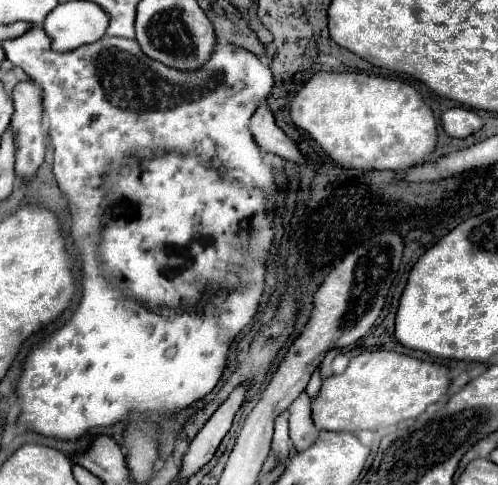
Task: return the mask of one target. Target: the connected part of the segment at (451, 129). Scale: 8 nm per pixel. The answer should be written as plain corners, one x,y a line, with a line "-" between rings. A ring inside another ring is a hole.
452,107
442,115
442,127
450,137
468,137
482,127
482,119
464,107

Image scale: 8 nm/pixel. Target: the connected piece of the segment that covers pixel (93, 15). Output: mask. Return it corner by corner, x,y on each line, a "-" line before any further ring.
60,3
44,21
44,31
56,51
72,51
80,45
98,41
108,29
108,13
96,3

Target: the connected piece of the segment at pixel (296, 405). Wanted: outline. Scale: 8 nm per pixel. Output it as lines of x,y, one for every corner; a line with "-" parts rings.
302,393
288,407
288,415
290,415
290,439
298,451
304,451
308,445
312,445
312,441
318,435
318,429
314,427
314,421
312,421
310,397

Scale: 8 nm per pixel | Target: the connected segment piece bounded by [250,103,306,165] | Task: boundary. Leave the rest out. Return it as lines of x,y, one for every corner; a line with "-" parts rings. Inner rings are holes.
262,103
252,121
252,135
256,139
256,143
266,151
266,153
274,153
286,161
292,161
296,165
306,165
306,155
298,149
296,141
292,141
276,123
274,123
274,115
268,107
268,103

